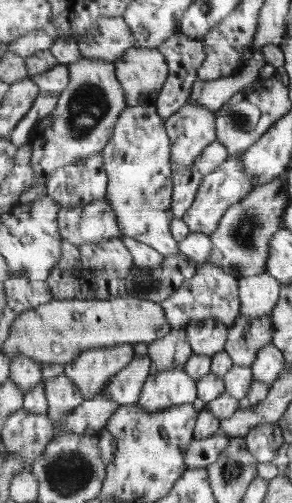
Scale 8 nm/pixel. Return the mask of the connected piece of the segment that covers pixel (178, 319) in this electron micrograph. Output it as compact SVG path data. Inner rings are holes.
M204 263L199 267L198 274L194 274L182 289L176 290L170 298L161 302L166 310L166 316L173 329L182 330L190 321L220 319L224 324L232 327L241 315L240 280L232 274L226 274L224 267L216 263Z

